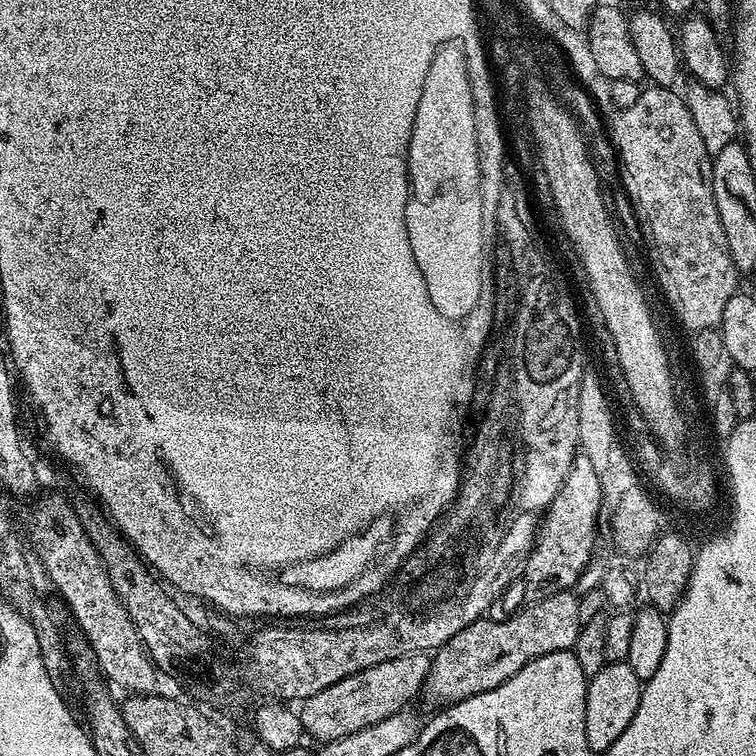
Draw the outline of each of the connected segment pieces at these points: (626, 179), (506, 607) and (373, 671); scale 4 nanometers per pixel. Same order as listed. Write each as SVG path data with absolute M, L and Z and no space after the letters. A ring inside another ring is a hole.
M648 86L641 91L634 106L626 106L625 111L620 113L616 110L611 114L612 144L616 147L616 160L620 163L620 180L632 203L632 212L640 223L640 232L648 243L652 272L669 306L686 327L692 328L693 333L704 328L716 328L722 322L726 302L730 302L738 290L738 273L734 258L730 258L730 246L726 246L726 233L722 231L722 218L718 218L718 206L714 206L712 157L694 126L684 97L672 88Z
M581 454L572 457L572 464L568 467L568 472L564 480L558 486L550 506L543 510L539 517L539 527L536 529L536 540L533 548L525 560L524 568L521 569L516 582L501 596L496 604L490 606L486 616L490 620L507 620L527 604L533 604L535 600L546 598L550 594L567 592L575 589L579 576L586 570L589 563L594 560L592 550L596 546L596 523L600 520L602 505L604 503L604 491L606 484L600 480L598 472L594 470L589 459Z
M427 653L404 654L346 676L299 705L303 731L318 743L325 744L349 737L366 726L376 725L383 718L403 711L405 703L421 693L430 664L431 657Z

